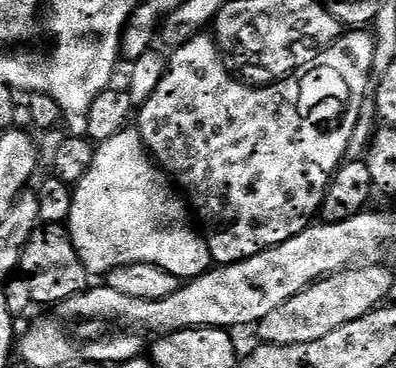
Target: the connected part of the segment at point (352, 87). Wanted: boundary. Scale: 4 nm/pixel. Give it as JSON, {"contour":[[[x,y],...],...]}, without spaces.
{"contour":[[[345,32],[329,49],[323,49],[322,52],[315,54],[303,67],[289,73],[287,77],[279,78],[275,83],[266,85],[245,85],[239,76],[234,75],[225,54],[211,36],[192,37],[190,43],[175,46],[171,50],[173,53],[168,57],[168,70],[162,75],[158,87],[154,87],[154,95],[150,95],[150,99],[146,99],[146,103],[139,106],[138,128],[144,145],[152,154],[156,164],[186,194],[194,210],[195,220],[202,230],[204,242],[208,245],[212,260],[217,266],[233,265],[250,259],[278,243],[286,243],[286,239],[302,232],[319,214],[320,204],[324,201],[324,192],[328,190],[332,177],[344,161],[346,147],[350,143],[350,134],[354,132],[354,123],[358,123],[358,111],[362,111],[362,99],[370,91],[375,46],[376,38],[371,32]]]}

